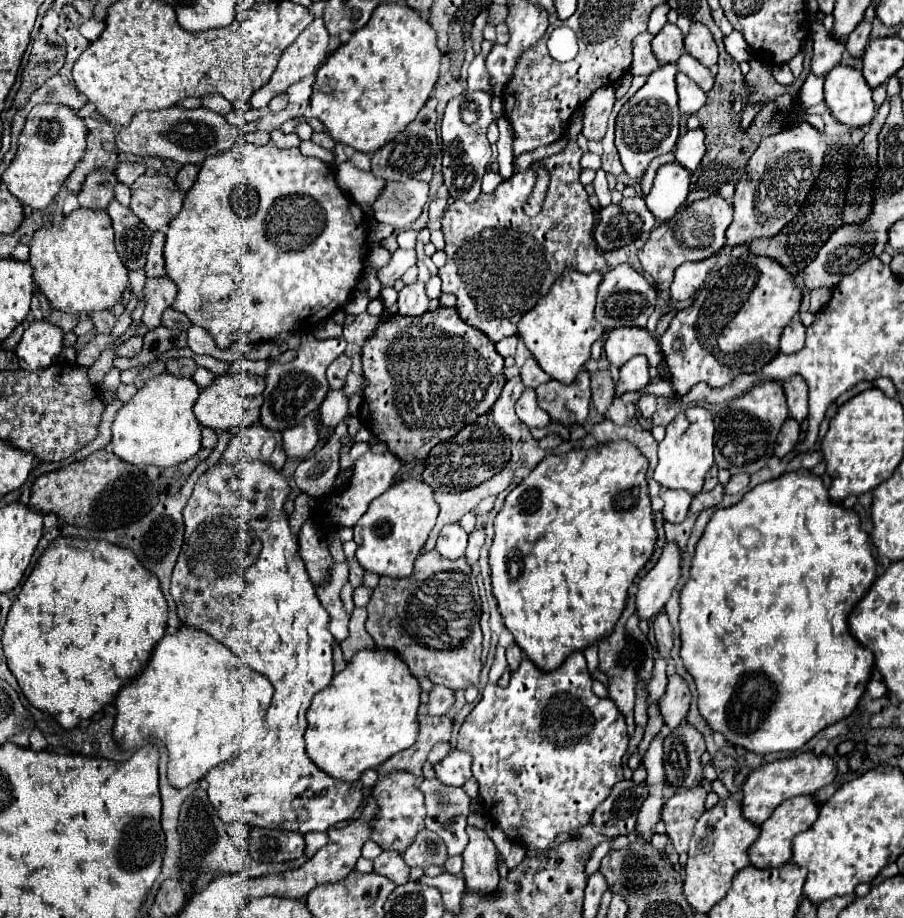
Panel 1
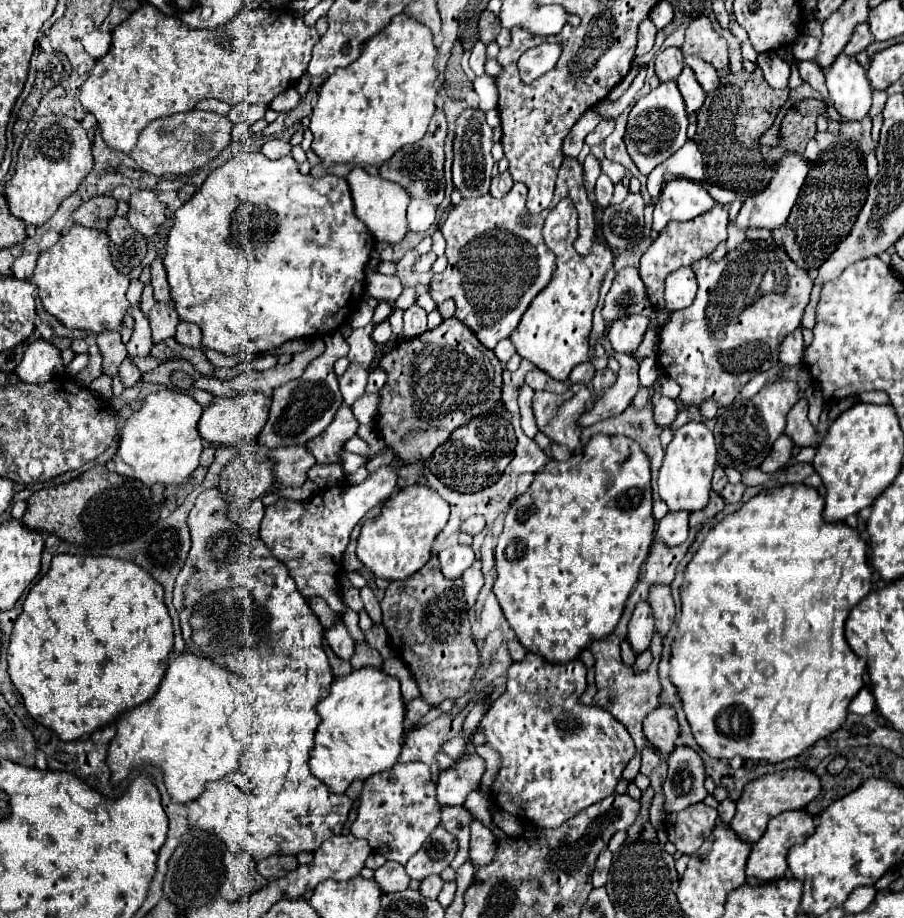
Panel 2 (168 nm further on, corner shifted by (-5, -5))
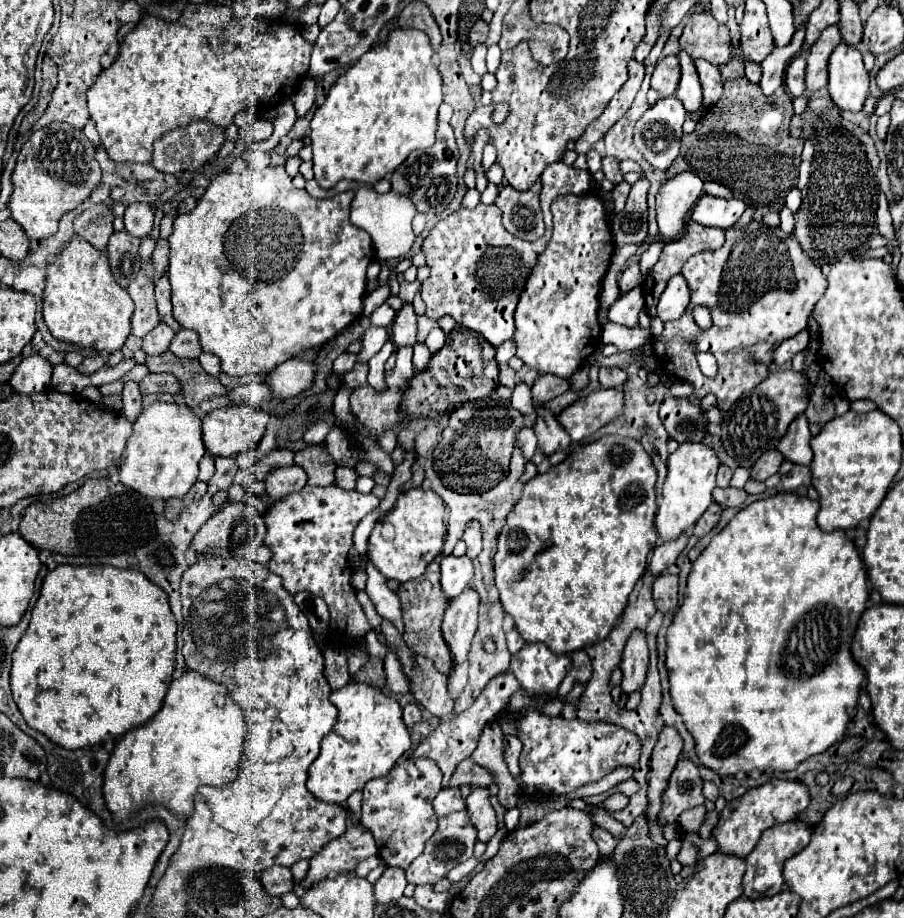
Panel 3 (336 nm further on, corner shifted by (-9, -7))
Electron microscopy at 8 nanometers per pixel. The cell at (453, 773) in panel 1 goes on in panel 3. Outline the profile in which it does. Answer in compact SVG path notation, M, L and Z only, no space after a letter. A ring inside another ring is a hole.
M442 788L432 804L434 804L436 816L448 816L450 812L458 812L466 808L464 798L460 796L458 788Z

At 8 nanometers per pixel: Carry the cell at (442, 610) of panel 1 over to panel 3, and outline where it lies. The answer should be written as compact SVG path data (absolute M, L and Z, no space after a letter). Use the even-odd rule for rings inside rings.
M432 562L420 578L404 582L398 590L398 596L402 602L404 642L410 646L412 652L430 658L442 674L450 676L452 674L452 656L450 656L450 650L448 650L448 646L442 638L442 632L440 632L442 616L444 616L444 610L448 606L448 600L444 598L444 592L440 588L440 564Z

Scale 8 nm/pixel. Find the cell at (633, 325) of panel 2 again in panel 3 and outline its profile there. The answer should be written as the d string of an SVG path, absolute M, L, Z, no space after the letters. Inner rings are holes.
M634 288L626 294L620 294L616 298L616 302L612 304L612 308L608 310L608 318L616 324L634 328L638 326L638 312L644 306L644 298L642 298L642 290Z

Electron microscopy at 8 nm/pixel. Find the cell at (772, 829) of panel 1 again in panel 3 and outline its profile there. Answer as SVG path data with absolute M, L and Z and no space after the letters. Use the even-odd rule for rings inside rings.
M798 820L768 828L762 834L762 838L758 840L756 848L746 858L746 874L742 880L744 896L746 898L764 898L764 896L778 894L782 890L782 884L784 884L784 876L782 876L784 862L788 858L792 858L794 854L798 854L800 850L804 850L808 846L808 842L810 842L810 826L806 826Z

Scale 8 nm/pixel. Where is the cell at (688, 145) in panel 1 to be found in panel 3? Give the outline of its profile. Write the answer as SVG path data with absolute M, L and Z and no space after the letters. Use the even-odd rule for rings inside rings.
M682 172L660 186L656 196L656 220L664 242L680 238L688 212L702 196L702 180L694 172Z

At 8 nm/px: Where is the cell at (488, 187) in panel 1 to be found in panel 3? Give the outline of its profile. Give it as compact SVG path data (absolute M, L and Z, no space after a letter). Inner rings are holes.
M540 180L526 192L504 186L496 198L496 206L502 210L504 228L524 240L538 240L544 234L544 222L540 212Z

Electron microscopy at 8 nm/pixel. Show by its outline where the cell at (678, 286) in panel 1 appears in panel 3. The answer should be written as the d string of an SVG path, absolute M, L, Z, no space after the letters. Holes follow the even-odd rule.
M682 274L672 276L668 280L664 294L660 296L658 306L656 306L656 310L658 310L656 316L662 322L670 322L670 320L680 318L688 306L688 298L690 298L690 292L688 292L688 284L684 282Z

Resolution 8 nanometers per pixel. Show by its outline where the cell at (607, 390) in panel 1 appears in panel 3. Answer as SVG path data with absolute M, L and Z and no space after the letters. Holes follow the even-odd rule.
M600 368L600 386L602 388L620 388L626 382L628 374L622 368Z

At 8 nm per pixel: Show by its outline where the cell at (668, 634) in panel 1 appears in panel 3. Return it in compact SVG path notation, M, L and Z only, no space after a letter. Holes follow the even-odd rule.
M664 574L660 576L652 586L654 604L658 610L668 612L678 606L678 576L676 574Z

